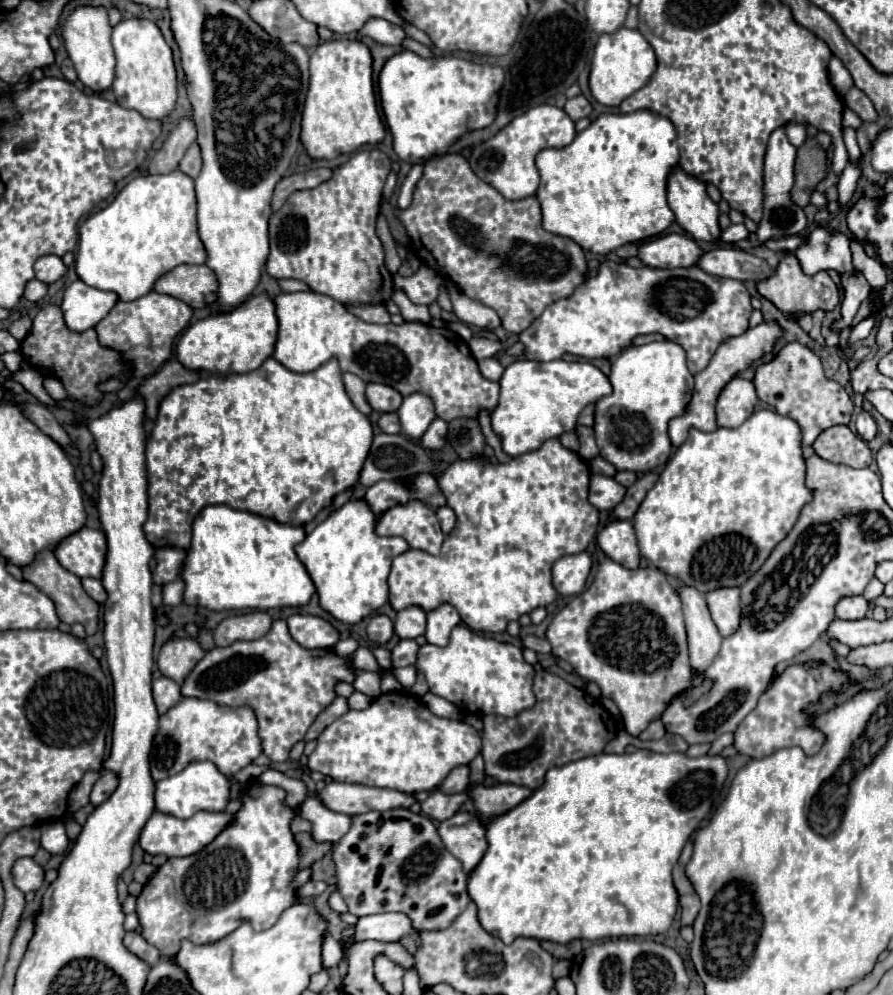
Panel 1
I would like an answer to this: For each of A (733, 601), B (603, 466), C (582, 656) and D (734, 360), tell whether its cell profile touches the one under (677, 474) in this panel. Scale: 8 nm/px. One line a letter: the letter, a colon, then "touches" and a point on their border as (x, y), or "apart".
A: touches (721, 587)
B: apart
C: touches (660, 569)
D: touches (696, 429)

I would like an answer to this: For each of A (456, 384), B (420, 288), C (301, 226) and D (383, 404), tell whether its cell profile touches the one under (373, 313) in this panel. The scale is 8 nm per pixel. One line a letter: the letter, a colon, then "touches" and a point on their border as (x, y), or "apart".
A: touches (363, 319)
B: apart
C: touches (364, 304)
D: apart

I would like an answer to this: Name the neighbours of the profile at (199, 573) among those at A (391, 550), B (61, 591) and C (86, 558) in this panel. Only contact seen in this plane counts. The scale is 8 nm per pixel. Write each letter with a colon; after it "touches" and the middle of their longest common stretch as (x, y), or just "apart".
A: touches (304, 564)
B: apart
C: apart

